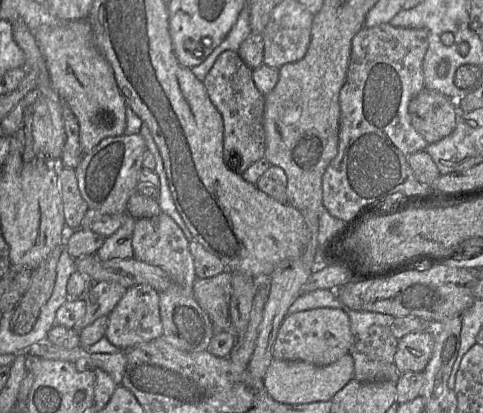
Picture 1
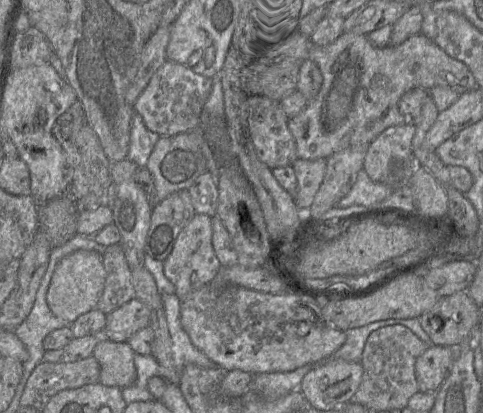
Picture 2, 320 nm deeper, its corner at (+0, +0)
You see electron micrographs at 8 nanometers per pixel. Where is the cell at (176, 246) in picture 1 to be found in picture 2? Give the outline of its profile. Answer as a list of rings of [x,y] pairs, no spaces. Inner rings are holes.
[[[196,213],[177,236],[171,253],[163,260],[163,273],[174,285],[175,294],[181,301],[191,291],[209,284],[220,268],[212,245],[212,217]]]

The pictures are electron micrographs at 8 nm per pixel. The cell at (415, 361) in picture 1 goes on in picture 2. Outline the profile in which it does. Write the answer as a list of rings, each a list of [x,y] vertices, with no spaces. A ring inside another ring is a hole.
[[[427,345],[415,362],[415,376],[419,390],[435,393],[446,378],[453,360],[453,348]]]

